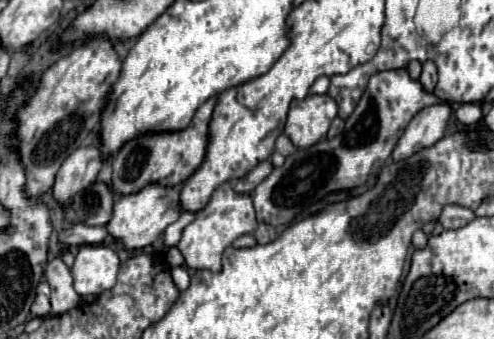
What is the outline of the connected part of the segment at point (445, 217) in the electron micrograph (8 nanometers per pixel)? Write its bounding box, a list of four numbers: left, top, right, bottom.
[439,205,475,229]

